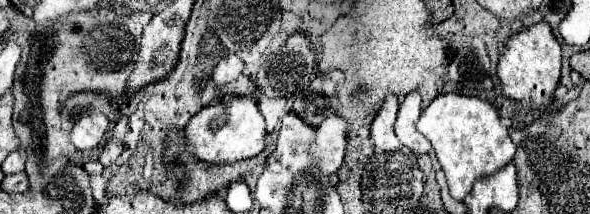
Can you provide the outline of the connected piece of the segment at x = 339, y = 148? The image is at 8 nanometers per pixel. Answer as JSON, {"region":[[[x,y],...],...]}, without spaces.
{"region":[[[329,116],[315,128],[317,136],[311,144],[311,154],[317,160],[317,168],[325,174],[335,174],[337,168],[341,168],[343,164],[347,144],[345,126],[347,122],[343,118]]]}

